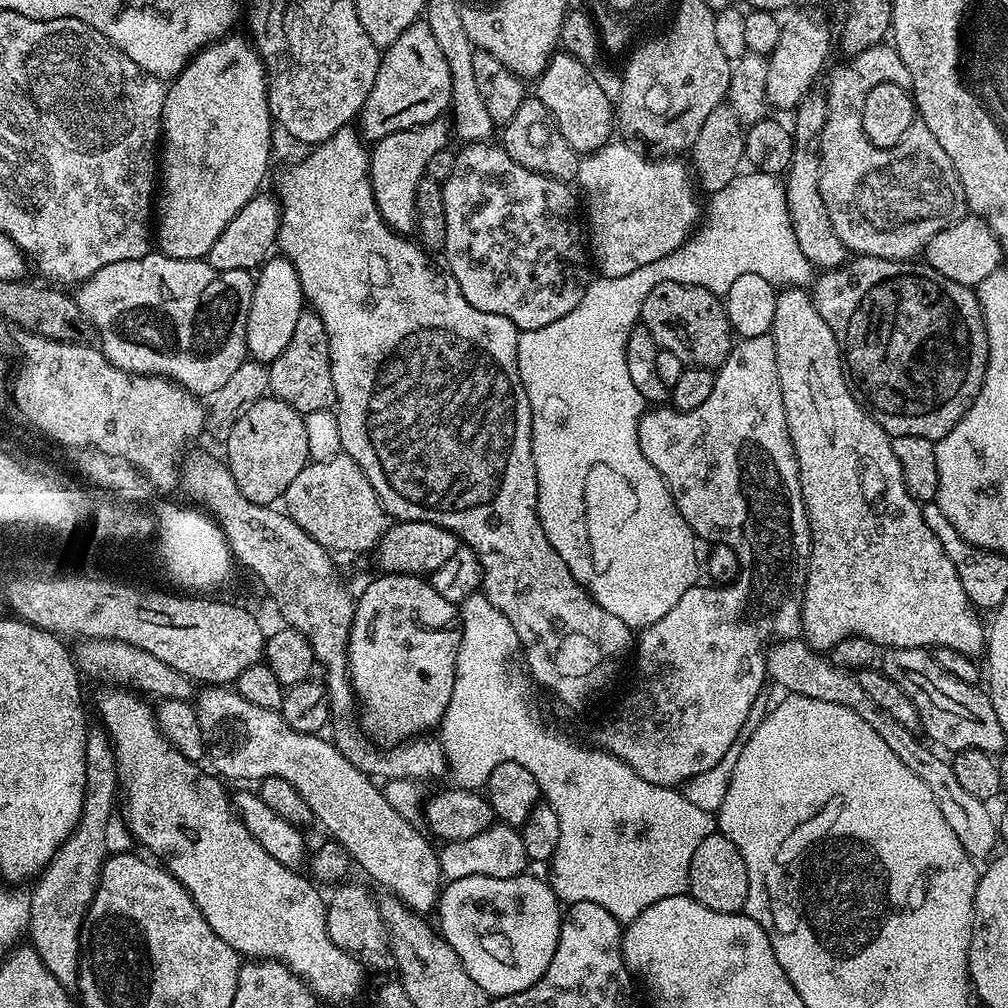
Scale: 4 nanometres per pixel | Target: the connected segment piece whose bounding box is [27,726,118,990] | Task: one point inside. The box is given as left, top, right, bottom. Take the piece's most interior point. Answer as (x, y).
(64, 890)

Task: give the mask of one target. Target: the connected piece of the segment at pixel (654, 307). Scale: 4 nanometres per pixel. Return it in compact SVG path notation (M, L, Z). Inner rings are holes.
M676 282L656 284L654 290L646 296L646 301L643 302L640 322L643 327L648 327L651 337L663 351L677 355L686 366L718 368L728 357L734 343L732 322L725 303L721 297L714 295L704 287Z

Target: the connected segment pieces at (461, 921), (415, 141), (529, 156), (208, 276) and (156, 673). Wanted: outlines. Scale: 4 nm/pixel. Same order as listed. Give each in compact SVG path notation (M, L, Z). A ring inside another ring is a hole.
M531 874L514 878L475 876L447 881L438 901L439 912L439 935L452 947L454 954L458 954L466 974L470 974L470 978L474 978L474 982L478 982L492 998L518 994L518 990L534 986L534 982L546 974L546 966L550 966L550 958L554 958L554 950L560 941L561 901L556 899L556 891L547 879L539 880Z
M445 119L424 123L422 126L412 127L410 130L402 130L395 134L388 134L386 138L375 141L369 153L369 172L371 174L371 188L374 194L374 202L378 206L378 214L395 232L412 234L416 231L416 194L418 182L424 179L428 164L438 150L449 145L452 138L452 130Z
M525 98L522 106L518 106L518 114L514 114L514 118L503 125L502 132L502 147L506 154L510 154L510 158L514 158L514 162L518 162L518 166L526 166L526 170L534 170L555 180L575 181L581 157L570 146L570 142L562 138L562 134L556 129L556 123L552 121L552 115L540 100Z
M152 250L142 258L102 266L90 279L79 281L74 295L98 340L100 336L98 347L110 363L139 376L167 376L193 396L208 398L222 390L234 370L249 359L246 318L250 314L253 283L253 273L246 270L219 272L204 258L183 260Z
M100 639L95 641L81 641L80 646L75 649L74 656L77 661L77 667L87 676L96 678L105 678L104 682L109 685L121 687L132 687L137 691L151 696L156 694L159 699L167 700L184 700L189 701L195 695L195 687L193 681L182 675L164 662L160 658L156 658L154 654L149 654L146 650L140 650L136 646L130 646L129 643L124 643L121 640Z

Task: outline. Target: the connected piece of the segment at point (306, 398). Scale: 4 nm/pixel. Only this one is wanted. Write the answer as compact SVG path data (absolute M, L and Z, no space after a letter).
M311 310L300 313L294 334L290 338L290 346L278 354L272 363L267 365L268 390L275 399L286 402L301 414L308 412L324 412L335 409L334 378L330 370L330 346L326 326L322 326L322 318Z

